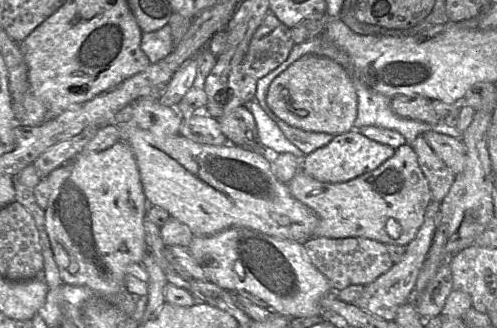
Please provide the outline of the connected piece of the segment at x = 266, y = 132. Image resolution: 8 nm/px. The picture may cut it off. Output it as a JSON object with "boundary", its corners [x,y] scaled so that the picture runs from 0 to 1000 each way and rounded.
{"boundary":[[[515,299],[503,308],[497,326],[517,381],[523,448],[543,460],[547,470],[586,466],[612,485],[614,470],[573,418],[559,381],[523,323]]]}

